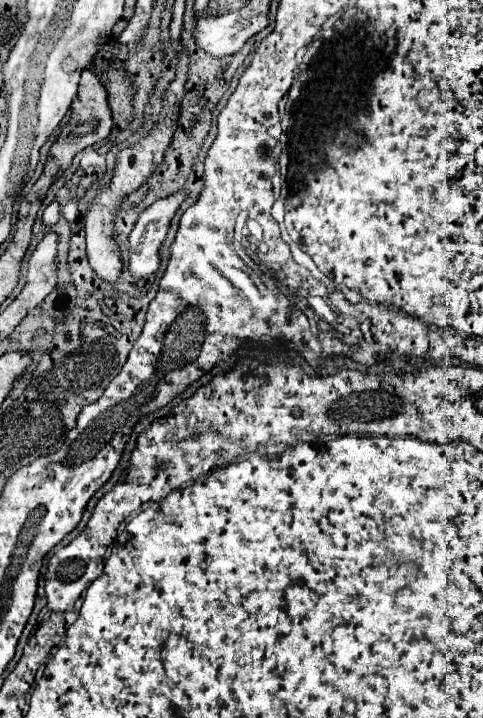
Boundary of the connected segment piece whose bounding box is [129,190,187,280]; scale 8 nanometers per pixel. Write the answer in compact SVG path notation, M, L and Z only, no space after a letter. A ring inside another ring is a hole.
M179 190L177 194L157 200L139 216L129 236L129 270L133 278L149 278L153 272L157 272L161 262L159 248L167 236L171 218L185 198L187 190Z

